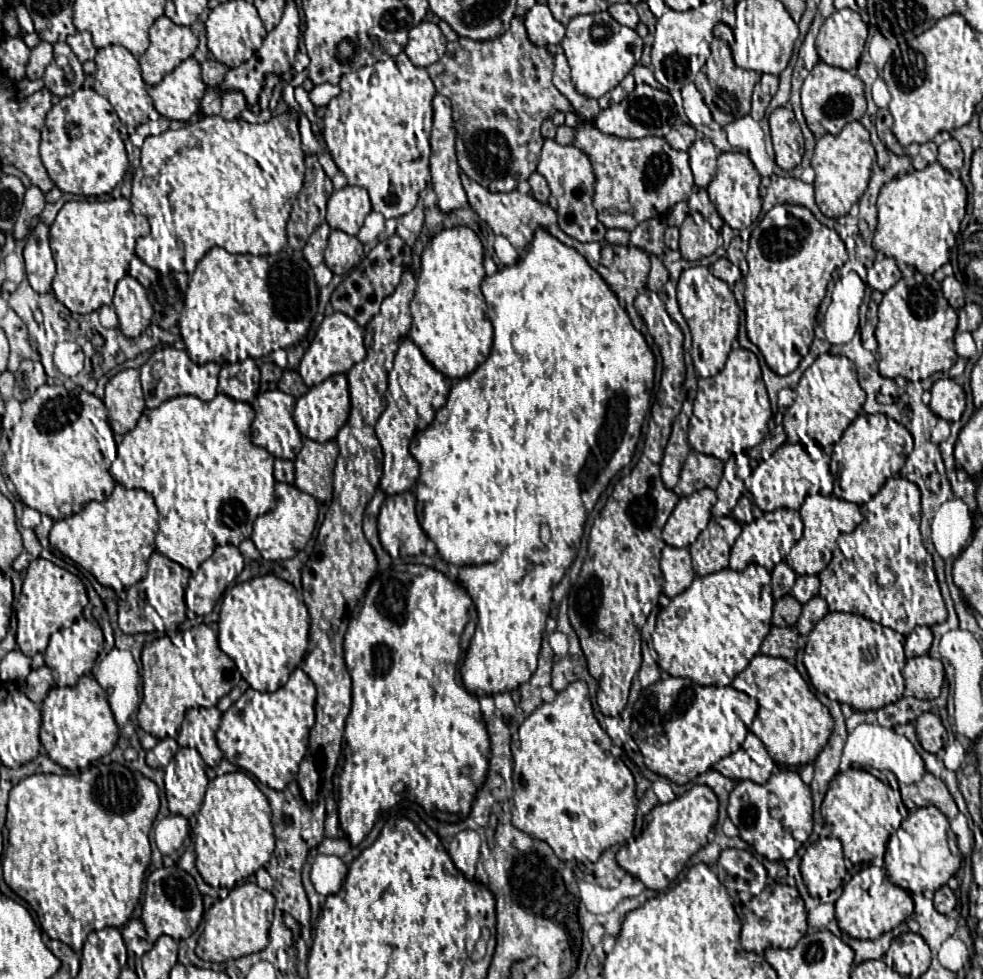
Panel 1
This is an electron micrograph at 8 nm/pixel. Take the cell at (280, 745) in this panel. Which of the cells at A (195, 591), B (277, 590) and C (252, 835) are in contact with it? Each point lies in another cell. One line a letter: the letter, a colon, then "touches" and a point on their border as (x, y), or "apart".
A: apart
B: touches (278, 688)
C: touches (245, 771)

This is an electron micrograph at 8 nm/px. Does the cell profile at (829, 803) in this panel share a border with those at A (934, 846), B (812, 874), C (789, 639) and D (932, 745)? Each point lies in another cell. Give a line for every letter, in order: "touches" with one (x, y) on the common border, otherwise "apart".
A: touches (892, 834)
B: touches (840, 842)
C: apart
D: apart

